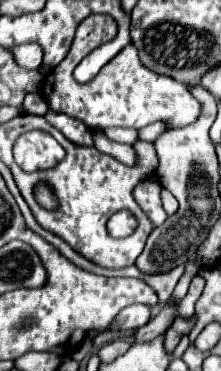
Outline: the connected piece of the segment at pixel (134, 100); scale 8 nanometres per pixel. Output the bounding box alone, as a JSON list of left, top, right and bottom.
[43,16,199,130]

